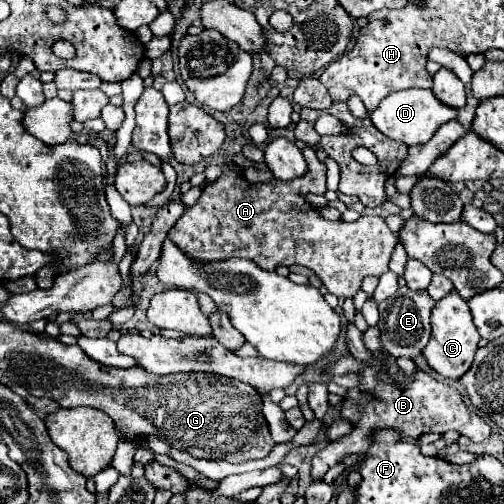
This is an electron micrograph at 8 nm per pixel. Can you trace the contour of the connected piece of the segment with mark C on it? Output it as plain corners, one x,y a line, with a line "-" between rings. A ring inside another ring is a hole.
451,291
441,301
437,301
437,305
433,307
433,313
431,313
431,323
433,323
431,341
425,347
423,355
425,355
427,363
441,377
459,379
461,375
465,375
469,371
473,357
475,357
475,351
477,351
477,343
481,337
473,325
473,317
471,317
467,303
461,299
461,295
457,295
457,291

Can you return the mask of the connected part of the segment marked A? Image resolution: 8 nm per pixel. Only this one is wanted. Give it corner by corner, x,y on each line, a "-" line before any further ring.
311,147
303,149
303,157
307,161
309,171
301,175
301,179
293,179
293,181
271,179
265,183
249,183
243,175
235,171
225,171
217,181
203,187
199,203
185,209
185,215
181,215
181,219
169,229
169,239
173,239
173,243
185,251
185,255
199,261
251,257
261,269
267,269
267,271
275,271
275,267
279,265
285,265
285,267
303,265
303,267
309,267
323,281
329,293
337,297
355,297
355,293
361,287
361,281
367,275
379,277
387,271
389,257
399,237
393,235
387,223
377,215
359,217
359,221
355,223
345,223
342,219
337,221
325,219
305,199
307,193
315,193
315,195
325,193
325,169

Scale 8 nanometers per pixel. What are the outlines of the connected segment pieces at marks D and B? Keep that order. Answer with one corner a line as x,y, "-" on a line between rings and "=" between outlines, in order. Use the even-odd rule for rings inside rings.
403,89
385,97
379,103
379,107
371,113
371,121
389,139
403,141
405,145
411,147
411,145
427,143
441,125
457,119
457,113
459,113
457,109
441,103
431,89
=
369,327
363,333
363,343
367,347
367,351
373,355
373,359
369,363
359,363
359,359
351,357
351,355
343,355
335,361
331,361
325,367
325,373
335,377
335,375
347,375
347,373
355,373
359,377
359,385
357,391
359,395
347,395
343,399
343,407
341,407
341,417
353,421
357,427
355,431
345,437
339,439
335,443
329,443
325,449
321,449
313,461
311,461
311,477
313,481
321,481
323,475
327,473
327,469
331,469
333,465
337,465
337,461
347,455
347,453
365,453
367,447
371,445
369,441
369,433
375,429
399,429
405,439
419,439
425,433
447,433
447,431
459,431
461,435
469,437
475,443
481,443
485,439
489,439
491,435
491,427
477,415
473,413
465,403
463,397
459,395
457,389
453,389
451,385
433,379
429,373
425,373
423,369
415,369
413,377
409,379
403,369
397,367
395,359
381,347
381,339
379,339
379,327
-
387,373
389,381
381,381
379,375

